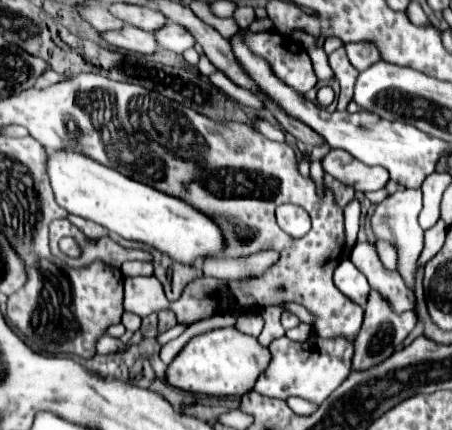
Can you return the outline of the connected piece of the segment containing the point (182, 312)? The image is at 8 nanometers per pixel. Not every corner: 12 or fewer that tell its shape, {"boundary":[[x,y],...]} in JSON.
{"boundary":[[200,277],[170,305],[178,323],[196,323],[216,313],[214,289],[228,281]]}

